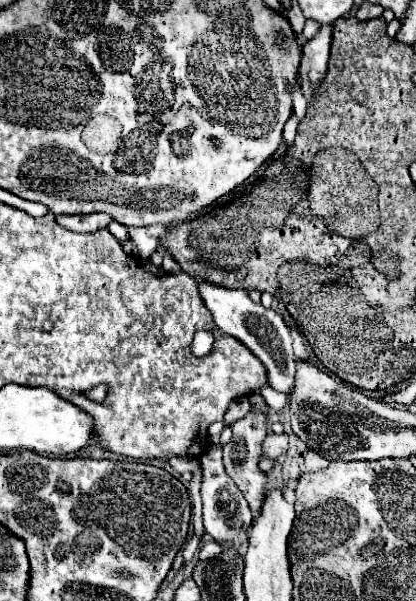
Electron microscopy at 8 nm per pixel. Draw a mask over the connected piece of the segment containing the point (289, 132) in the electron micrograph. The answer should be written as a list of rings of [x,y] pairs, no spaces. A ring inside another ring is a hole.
[[[292,115],[292,119],[290,119],[290,121],[286,123],[286,127],[284,127],[284,145],[286,145],[286,149],[290,149],[290,145],[294,145],[296,127],[298,127],[298,123],[296,123],[296,117]]]

